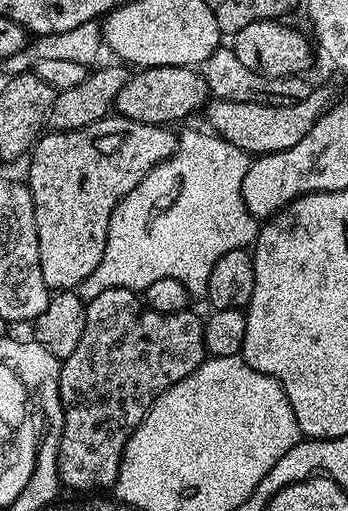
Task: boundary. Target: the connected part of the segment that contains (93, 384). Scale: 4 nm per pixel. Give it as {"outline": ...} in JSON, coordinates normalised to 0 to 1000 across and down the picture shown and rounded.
{"outline":[[[313,564],[279,579],[267,579],[247,593],[244,650],[233,650],[233,665],[221,665],[221,681],[198,699],[178,703],[170,720],[172,791],[181,795],[181,851],[175,853],[170,894],[170,926],[184,953],[207,951],[216,959],[296,959],[328,953],[342,937],[342,910],[353,904],[353,877],[382,853],[382,845],[411,826],[411,816],[434,804],[434,793],[468,773],[497,751],[532,744],[589,705],[589,679],[583,673],[580,620],[569,622],[549,603],[509,611],[506,614],[466,614],[440,611],[420,599],[408,581],[391,569],[371,564]]]}

